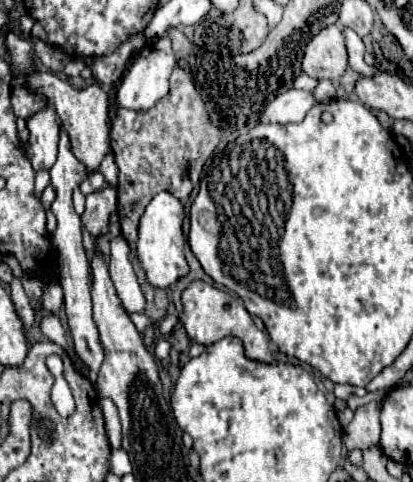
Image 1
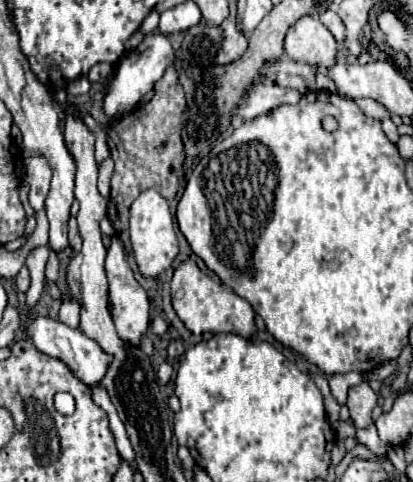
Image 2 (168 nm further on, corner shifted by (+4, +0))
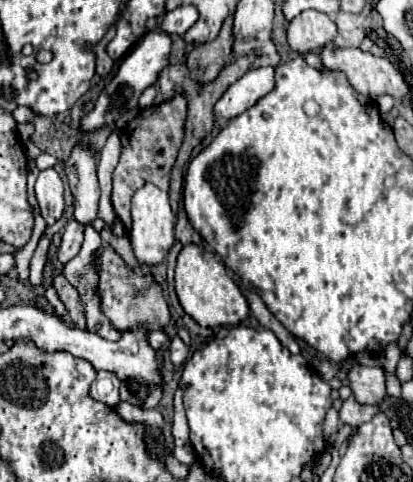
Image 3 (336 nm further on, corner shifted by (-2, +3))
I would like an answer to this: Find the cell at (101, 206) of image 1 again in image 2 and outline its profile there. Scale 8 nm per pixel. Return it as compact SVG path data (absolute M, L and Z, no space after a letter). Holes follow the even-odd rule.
M75 219L69 221L69 245L71 245L71 249L73 249L75 253L81 249L81 235L79 235L79 231L77 231L77 221L75 221Z

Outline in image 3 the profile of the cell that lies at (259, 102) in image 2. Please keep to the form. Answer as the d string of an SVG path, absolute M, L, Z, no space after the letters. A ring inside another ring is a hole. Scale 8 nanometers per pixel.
M271 66L247 70L215 104L215 120L231 120L251 108L259 98L269 94L275 88L273 72L275 68Z

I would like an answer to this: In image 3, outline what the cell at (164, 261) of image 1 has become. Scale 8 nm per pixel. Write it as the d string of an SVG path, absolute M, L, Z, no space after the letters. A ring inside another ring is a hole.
M147 182L143 188L139 188L131 198L131 220L133 220L133 226L129 232L129 242L135 252L135 258L141 264L149 264L149 266L163 262L165 254L171 250L171 246L175 242L175 238L173 238L175 214L171 210L167 192L159 190L151 182Z

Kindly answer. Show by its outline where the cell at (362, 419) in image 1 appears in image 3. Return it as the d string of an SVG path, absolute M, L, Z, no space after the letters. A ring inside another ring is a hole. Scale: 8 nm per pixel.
M355 364L347 372L353 396L361 404L379 404L385 398L385 374L381 368Z

